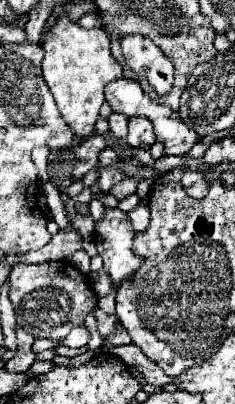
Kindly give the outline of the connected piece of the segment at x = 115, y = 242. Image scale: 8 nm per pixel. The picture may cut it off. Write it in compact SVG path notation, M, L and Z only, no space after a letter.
M107 208L107 214L95 228L95 244L103 258L103 270L107 270L115 286L141 268L141 256L131 250L133 234L135 230L127 214L119 208Z

